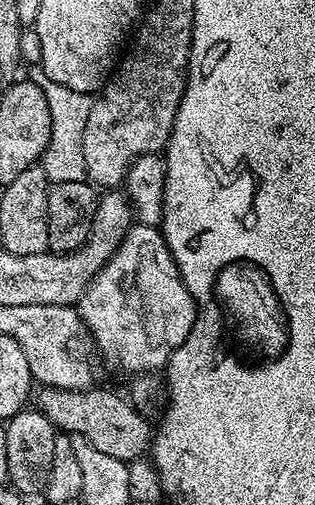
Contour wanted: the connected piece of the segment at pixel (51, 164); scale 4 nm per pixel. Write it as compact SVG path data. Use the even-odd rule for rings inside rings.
M39 63L33 65L27 73L28 80L40 86L47 95L48 111L51 112L51 139L39 163L51 183L84 181L86 163L83 154L83 132L94 100L88 93L73 91L48 80L45 69Z

